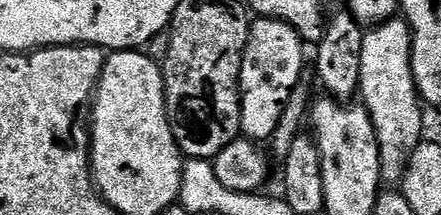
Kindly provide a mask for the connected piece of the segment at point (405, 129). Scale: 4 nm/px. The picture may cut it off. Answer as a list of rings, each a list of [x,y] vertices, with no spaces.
[[[401,18],[372,27],[363,37],[361,50],[361,82],[359,96],[370,114],[378,138],[380,179],[389,186],[398,185],[408,168],[414,150],[424,139],[421,97],[411,72],[411,29]]]

